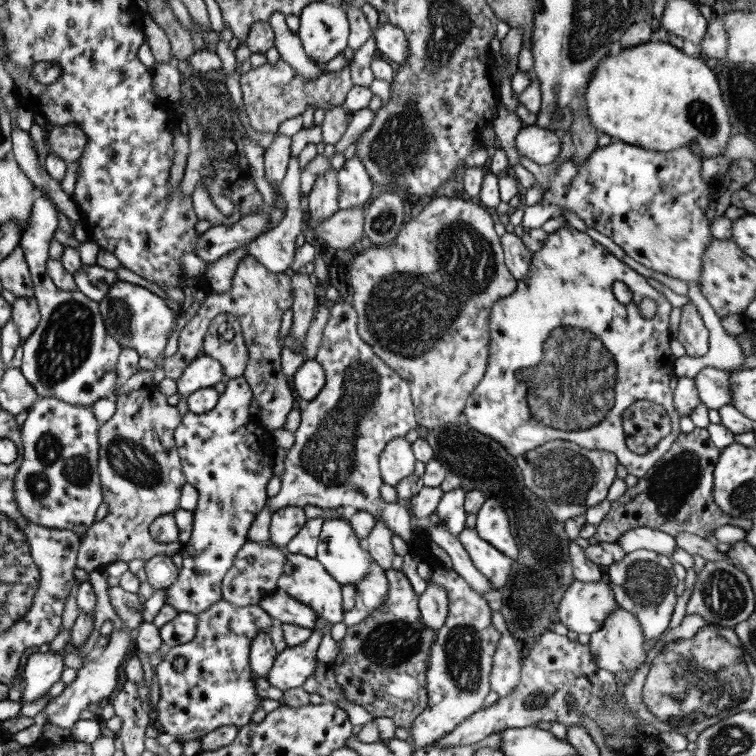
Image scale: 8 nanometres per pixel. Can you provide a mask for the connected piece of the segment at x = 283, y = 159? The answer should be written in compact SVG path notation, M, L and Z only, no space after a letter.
M280 133L274 137L263 153L264 177L271 185L277 185L284 177L290 158L290 138Z

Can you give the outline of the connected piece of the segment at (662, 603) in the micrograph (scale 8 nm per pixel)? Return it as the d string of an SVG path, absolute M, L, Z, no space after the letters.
M676 546L672 558L661 556L651 550L639 549L627 553L619 562L605 568L607 583L612 590L616 606L630 612L637 619L645 641L661 636L661 633L667 629L675 606L676 596L673 590L677 580L671 570L671 559L685 569L693 566L691 555Z

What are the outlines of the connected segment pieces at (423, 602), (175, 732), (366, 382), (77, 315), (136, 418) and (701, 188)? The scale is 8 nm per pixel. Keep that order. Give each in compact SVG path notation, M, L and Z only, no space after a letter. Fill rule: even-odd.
M426 583L425 590L418 596L418 611L425 626L436 632L445 622L448 611L445 589L435 583Z
M219 599L207 610L196 615L195 635L191 641L166 648L163 657L154 665L154 674L159 686L159 697L154 706L154 722L160 732L173 736L176 740L199 740L207 732L218 726L233 724L237 729L251 722L251 714L260 706L260 698L255 693L252 670L249 668L248 652L251 640L259 636L259 632L270 632L270 616L257 605L234 606L226 600ZM183 658L185 664L181 672L175 671L171 662Z
M338 300L330 304L328 319L314 357L315 362L323 368L324 386L315 399L302 403L299 408L301 420L293 433L295 440L287 449L283 460L279 493L265 502L271 514L269 538L275 547L283 548L295 533L301 530L306 521L302 508L308 505L322 509L343 507L348 511L364 510L373 516L374 520L381 516L384 525L392 534L397 534L407 546L412 544L411 516L407 508L403 508L401 504L386 504L380 498L379 488L382 485L382 478L378 469L378 456L388 440L404 437L409 430L418 427L415 421L415 409L407 383L397 375L397 372L391 371L391 368L375 356L369 344L359 338L356 322L356 312L349 303Z
M37 195L32 202L28 226L21 233L18 245L22 248L25 262L30 272L33 294L36 300L40 319L33 332L23 341L23 358L19 371L25 381L31 385L38 397L54 397L67 404L86 404L89 406L97 400L111 398L115 387L115 363L120 352L120 344L115 337L107 337L103 326L98 303L89 300L82 292L59 290L46 273L48 246L52 241L52 234L58 226L58 212L49 197Z
M147 387L116 396L113 401L114 414L99 426L98 432L98 482L102 501L107 504L107 513L101 521L94 521L79 537L80 543L76 552L75 566L87 573L103 569L116 560L127 563L135 558L146 561L155 555L172 556L178 553L182 546L177 541L159 544L151 538L148 529L154 518L177 509L182 486L186 484L173 442L173 432L182 417L179 416L175 406L166 403L163 394L151 392Z
M613 140L607 146L595 147L595 152L591 152L589 160L580 165L569 159L561 163L553 174L547 174L549 186L536 204L524 207L521 226L539 228L548 218L571 212L584 222L586 227L610 238L629 258L633 258L645 268L651 268L653 272L661 272L679 281L698 284L703 249L713 240L709 235L709 221L703 217L703 213L722 184L722 177L720 180L701 179L699 166L702 161L703 157L697 157L688 146L675 148L670 152L656 152Z

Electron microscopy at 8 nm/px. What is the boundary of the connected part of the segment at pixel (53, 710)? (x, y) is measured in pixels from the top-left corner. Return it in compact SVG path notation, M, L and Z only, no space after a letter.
M122 624L119 630L113 630L109 634L109 642L106 647L98 650L91 658L86 658L82 666L76 670L75 680L66 684L59 696L46 703L42 710L46 724L70 729L72 724L79 720L81 710L87 708L91 703L104 703L105 698L113 692L113 688L117 686L117 676L121 672L124 658L133 653L132 649L129 649L129 631L123 632L124 628L127 630L127 627Z

